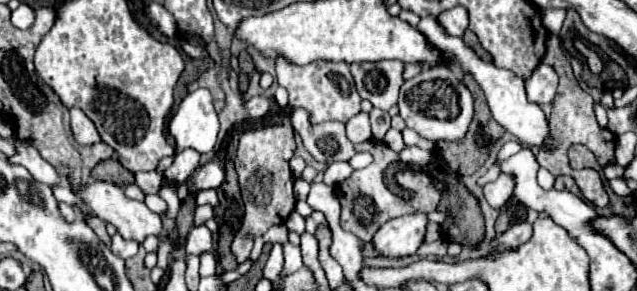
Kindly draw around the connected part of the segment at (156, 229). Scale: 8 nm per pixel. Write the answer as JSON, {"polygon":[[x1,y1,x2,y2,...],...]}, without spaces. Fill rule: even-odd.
{"polygon":[[90,182,88,186,80,188,80,198,90,206,90,210,98,216,104,218,104,222,110,222,112,226,116,226,116,230,120,232,120,236,124,240,136,240,136,242,144,242,146,236,160,236,162,232,162,218,148,210,148,206,144,202,136,202,124,196,122,188,108,184,108,182]]}

